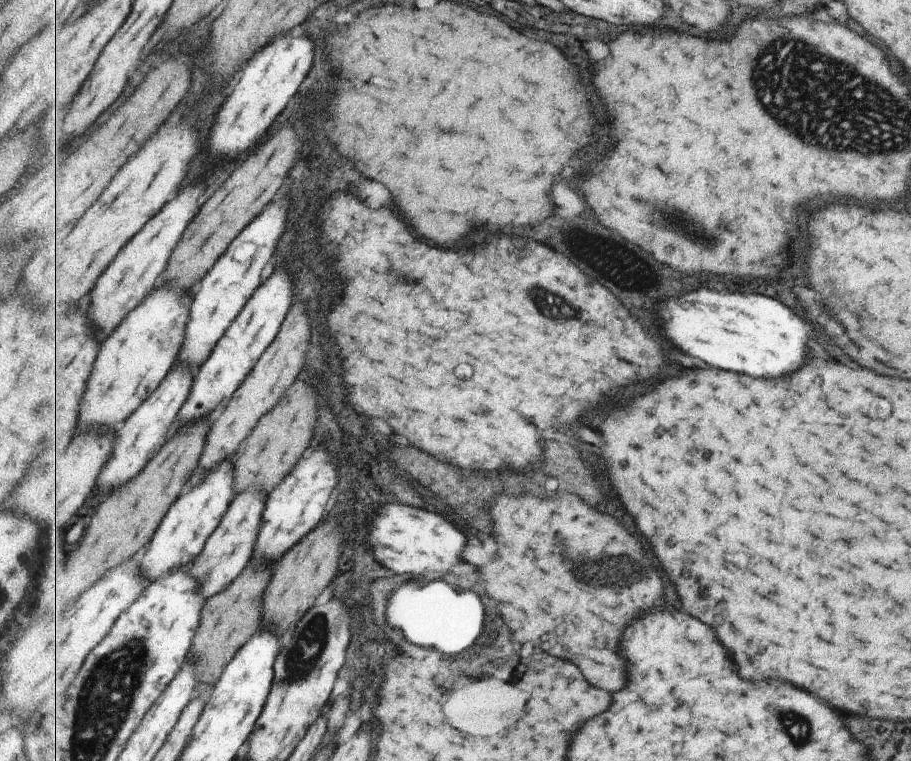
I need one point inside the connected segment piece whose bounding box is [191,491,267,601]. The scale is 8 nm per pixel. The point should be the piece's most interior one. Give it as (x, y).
(229, 551)

